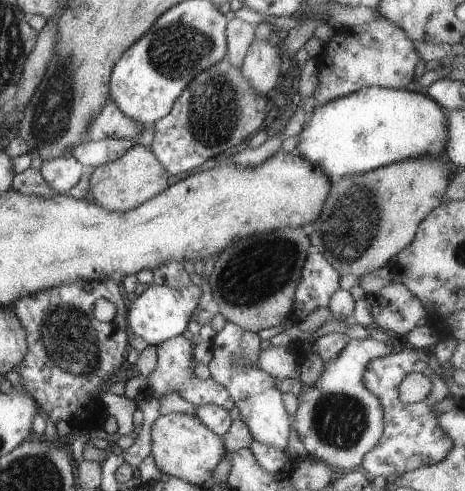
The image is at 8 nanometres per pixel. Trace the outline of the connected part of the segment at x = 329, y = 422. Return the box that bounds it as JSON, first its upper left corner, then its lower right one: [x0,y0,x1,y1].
[290,337,391,472]

